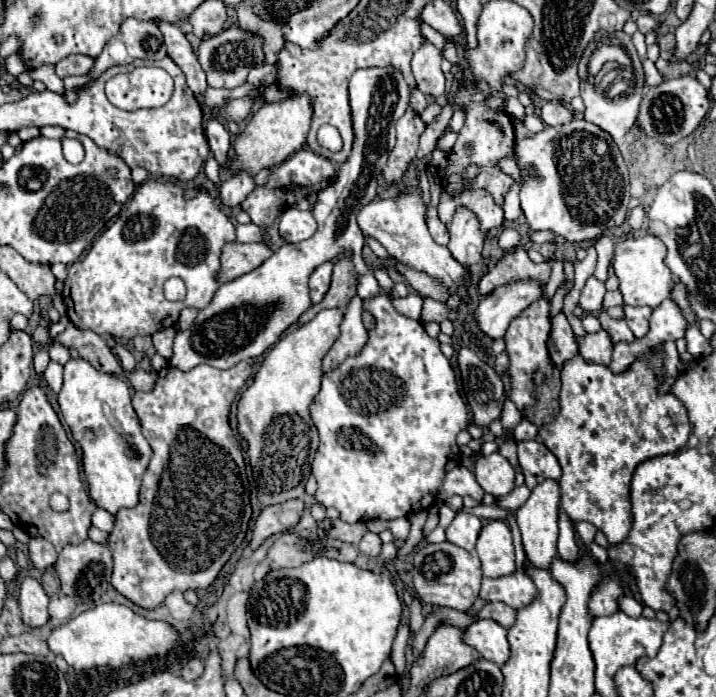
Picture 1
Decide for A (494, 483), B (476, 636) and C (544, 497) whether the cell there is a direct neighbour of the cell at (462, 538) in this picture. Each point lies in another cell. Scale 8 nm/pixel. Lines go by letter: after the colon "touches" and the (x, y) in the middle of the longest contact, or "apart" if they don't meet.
A: apart
B: apart
C: apart

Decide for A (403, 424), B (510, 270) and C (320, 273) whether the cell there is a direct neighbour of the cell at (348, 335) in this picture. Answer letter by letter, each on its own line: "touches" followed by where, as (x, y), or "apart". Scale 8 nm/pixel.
A: touches (350, 355)
B: apart
C: apart

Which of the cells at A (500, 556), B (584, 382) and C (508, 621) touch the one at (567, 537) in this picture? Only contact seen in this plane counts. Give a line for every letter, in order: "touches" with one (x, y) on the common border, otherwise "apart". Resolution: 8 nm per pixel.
A: apart
B: touches (567, 514)
C: apart

